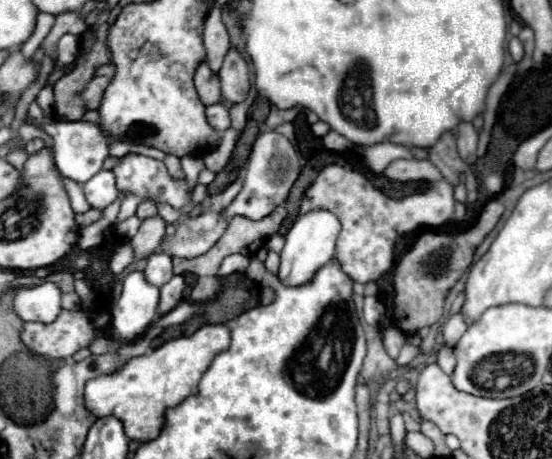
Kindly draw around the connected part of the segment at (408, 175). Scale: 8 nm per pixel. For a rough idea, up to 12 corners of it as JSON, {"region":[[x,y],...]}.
{"region":[[397,159],[385,175],[393,181],[437,181],[427,159]]}

